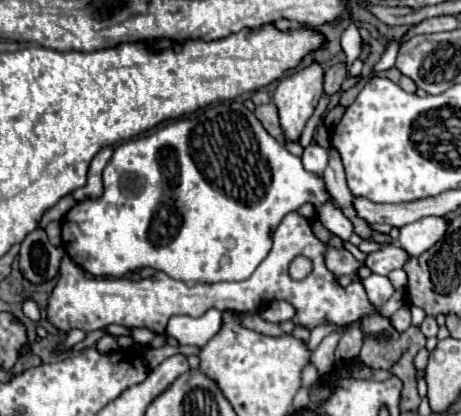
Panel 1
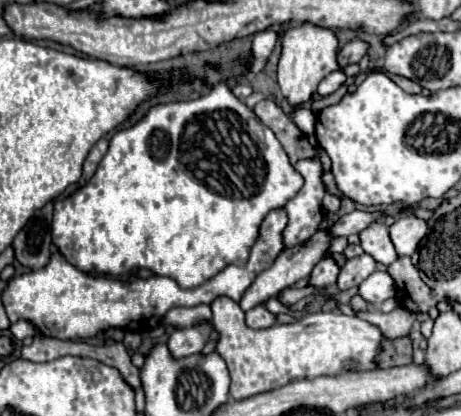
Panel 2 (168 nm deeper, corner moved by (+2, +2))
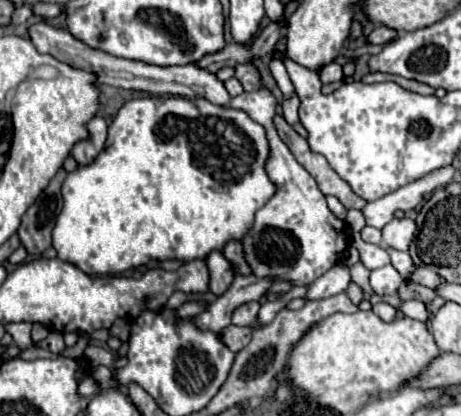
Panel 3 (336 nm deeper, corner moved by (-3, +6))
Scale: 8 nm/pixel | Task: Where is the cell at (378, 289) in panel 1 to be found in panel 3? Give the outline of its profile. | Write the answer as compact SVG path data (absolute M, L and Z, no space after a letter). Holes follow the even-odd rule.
M385 265L385 267L371 271L371 287L373 287L375 295L379 295L379 297L397 293L401 283L403 283L403 277L399 275L399 271L393 265Z

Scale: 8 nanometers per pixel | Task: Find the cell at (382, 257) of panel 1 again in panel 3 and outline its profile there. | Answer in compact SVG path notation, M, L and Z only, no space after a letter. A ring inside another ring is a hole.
M335 265L323 277L313 281L307 291L307 299L325 299L337 293L343 293L351 283L351 271L345 265Z

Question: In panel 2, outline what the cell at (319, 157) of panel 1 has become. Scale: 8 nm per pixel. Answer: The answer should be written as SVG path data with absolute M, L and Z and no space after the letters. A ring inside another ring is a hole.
M314 157L314 161L298 161L294 169L304 177L304 185L284 205L284 211L288 215L288 225L282 231L284 249L304 245L318 231L324 217L322 197L326 191L320 179L322 177L320 159Z

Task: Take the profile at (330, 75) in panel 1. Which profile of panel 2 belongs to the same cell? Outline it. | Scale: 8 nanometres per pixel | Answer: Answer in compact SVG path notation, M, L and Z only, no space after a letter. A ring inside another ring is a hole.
M352 39L352 41L348 41L344 47L342 47L342 51L338 53L338 63L344 67L344 65L348 65L348 63L360 63L360 59L366 55L366 51L368 51L368 43L366 41L362 41L362 39Z

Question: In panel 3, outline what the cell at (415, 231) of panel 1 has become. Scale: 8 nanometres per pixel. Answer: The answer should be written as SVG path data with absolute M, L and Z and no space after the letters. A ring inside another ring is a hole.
M393 219L391 223L387 223L381 233L383 233L383 245L399 249L399 251L409 251L409 245L415 239L415 221L413 219Z

